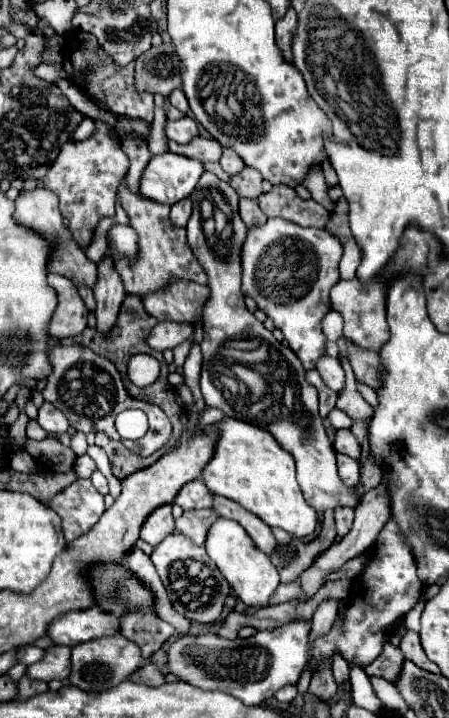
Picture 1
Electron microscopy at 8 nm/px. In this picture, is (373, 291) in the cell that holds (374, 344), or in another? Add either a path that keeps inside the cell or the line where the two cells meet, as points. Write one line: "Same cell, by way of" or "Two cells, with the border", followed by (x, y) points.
Same cell, by way of (378, 318)

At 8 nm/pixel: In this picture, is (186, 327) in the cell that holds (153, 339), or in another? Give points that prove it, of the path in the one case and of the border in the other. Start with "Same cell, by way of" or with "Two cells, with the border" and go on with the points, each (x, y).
Same cell, by way of (157, 341)

